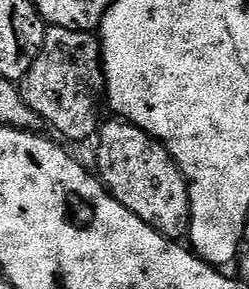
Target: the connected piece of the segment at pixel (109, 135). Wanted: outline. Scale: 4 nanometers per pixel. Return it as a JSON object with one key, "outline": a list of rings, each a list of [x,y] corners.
{"outline":[[[112,118],[112,121],[105,123],[99,129],[98,141],[100,140],[100,149],[96,152],[96,164],[100,167],[98,171],[98,179],[101,184],[112,197],[118,202],[122,202],[122,206],[126,206],[126,210],[130,210],[130,214],[138,214],[138,218],[142,218],[142,222],[146,222],[146,226],[150,226],[154,230],[158,230],[158,234],[162,234],[167,240],[175,240],[177,242],[183,241],[188,235],[188,227],[190,226],[190,194],[188,193],[188,179],[182,174],[182,170],[174,162],[174,158],[169,152],[164,149],[163,144],[159,144],[157,140],[150,134],[146,134],[140,128],[135,128],[119,118]]]}

